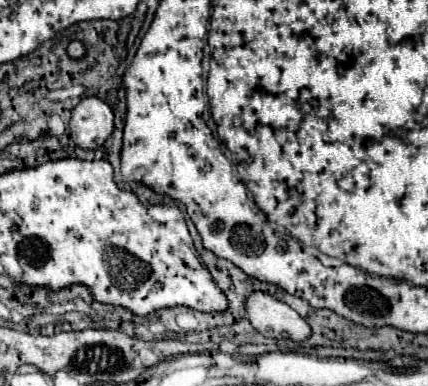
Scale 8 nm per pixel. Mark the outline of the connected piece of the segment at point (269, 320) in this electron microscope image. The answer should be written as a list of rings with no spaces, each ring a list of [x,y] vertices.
[[[253,291],[247,297],[245,307],[249,323],[265,337],[301,341],[311,335],[311,327],[299,317],[297,311],[263,291]]]

